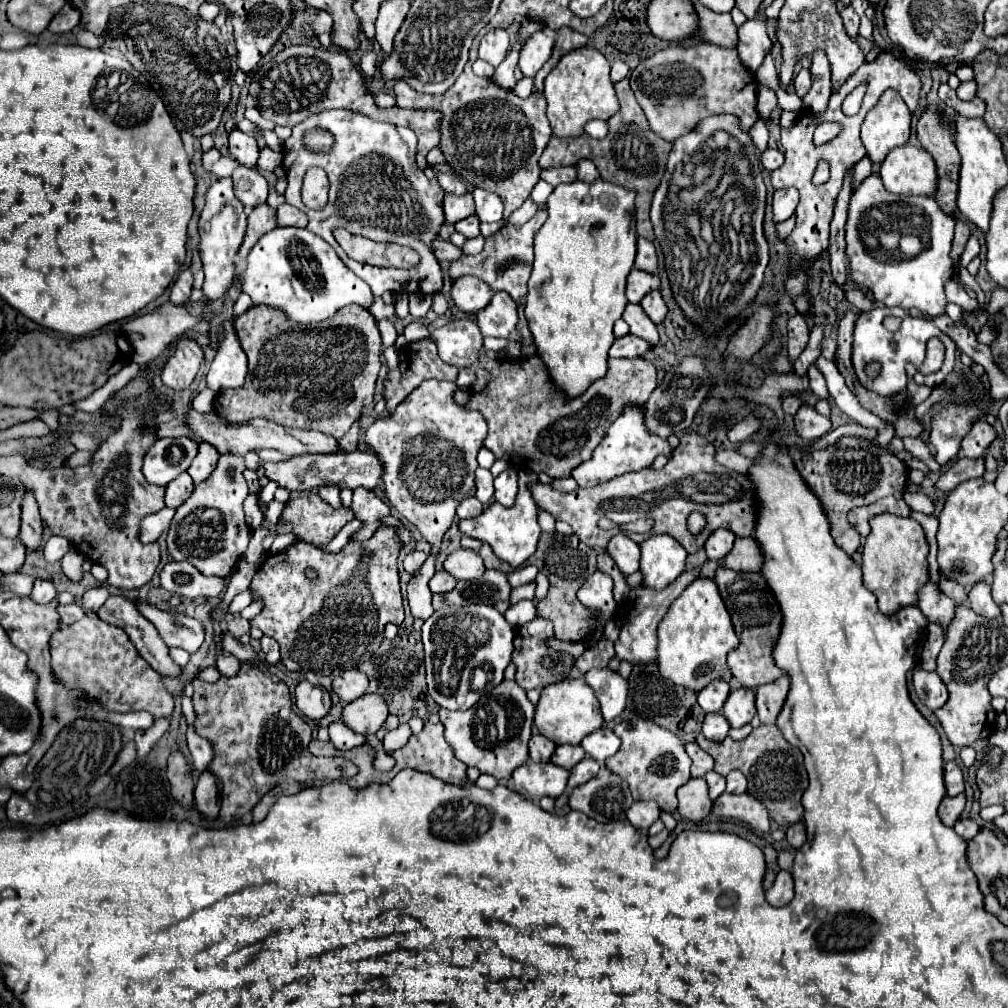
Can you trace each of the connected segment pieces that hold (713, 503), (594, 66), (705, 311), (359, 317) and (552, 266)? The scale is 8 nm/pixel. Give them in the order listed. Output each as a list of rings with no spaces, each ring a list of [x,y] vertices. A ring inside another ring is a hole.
[[[684,434],[680,440],[680,446],[674,450],[672,458],[662,470],[644,468],[640,472],[630,472],[620,478],[614,478],[610,482],[598,484],[594,488],[576,490],[576,492],[558,492],[552,490],[552,486],[544,486],[540,482],[530,484],[530,492],[536,500],[536,504],[542,510],[548,510],[556,520],[568,522],[576,536],[592,548],[606,550],[606,544],[610,542],[610,532],[598,528],[598,520],[602,516],[610,518],[616,524],[628,524],[638,518],[654,518],[654,526],[644,538],[650,538],[654,534],[670,534],[674,536],[690,554],[700,550],[708,536],[716,528],[728,528],[736,536],[750,536],[756,526],[756,486],[750,476],[732,472],[724,466],[718,466],[714,460],[716,448],[706,438],[698,434]],[[692,510],[698,510],[706,514],[708,524],[702,530],[702,534],[694,536],[686,528],[686,518]]]
[[[582,46],[560,58],[556,68],[546,76],[544,96],[548,102],[546,116],[550,120],[552,132],[560,138],[574,138],[584,134],[584,126],[592,118],[608,120],[616,110],[620,110],[614,84],[610,80],[610,64],[596,48]]]
[[[732,116],[706,118],[698,124],[698,130],[692,130],[674,142],[662,186],[656,190],[652,200],[650,218],[654,224],[654,234],[664,246],[666,270],[676,294],[676,302],[684,314],[692,322],[700,322],[702,330],[708,334],[722,330],[726,322],[738,316],[754,300],[758,286],[762,284],[764,268],[769,262],[769,245],[762,230],[767,189],[754,152],[756,148],[752,140],[742,134]]]
[[[252,306],[242,316],[234,318],[238,340],[248,356],[248,378],[238,390],[224,390],[216,396],[216,414],[232,424],[250,422],[252,418],[268,418],[276,424],[302,430],[318,430],[334,438],[342,438],[350,426],[360,418],[362,408],[374,400],[374,384],[382,366],[382,338],[374,316],[362,306],[344,306],[334,318],[314,322],[312,326],[300,326],[288,322],[280,310],[268,306]]]
[[[596,178],[592,184],[580,180],[560,184],[548,198],[548,220],[536,234],[536,258],[528,282],[530,290],[526,295],[524,314],[534,334],[538,356],[544,360],[554,384],[570,398],[578,396],[594,380],[604,376],[608,348],[614,342],[612,328],[628,304],[624,288],[636,258],[634,198],[634,190],[602,178]]]

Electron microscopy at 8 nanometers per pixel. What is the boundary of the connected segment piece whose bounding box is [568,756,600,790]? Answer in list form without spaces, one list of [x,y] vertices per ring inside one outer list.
[[[584,758],[584,762],[578,762],[572,770],[570,770],[570,780],[568,780],[568,788],[576,788],[576,786],[582,786],[584,782],[592,780],[600,770],[600,764],[592,758]]]

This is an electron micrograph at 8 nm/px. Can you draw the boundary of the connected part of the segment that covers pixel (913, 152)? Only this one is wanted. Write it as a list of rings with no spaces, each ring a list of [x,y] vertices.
[[[904,144],[886,156],[880,178],[892,194],[932,196],[936,192],[936,162],[914,144]]]

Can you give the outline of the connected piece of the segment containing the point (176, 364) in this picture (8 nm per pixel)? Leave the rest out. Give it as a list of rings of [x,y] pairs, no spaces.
[[[180,338],[174,354],[166,360],[166,364],[162,368],[164,386],[174,388],[174,390],[188,388],[192,384],[194,376],[198,374],[202,358],[204,358],[202,348],[194,340]]]

